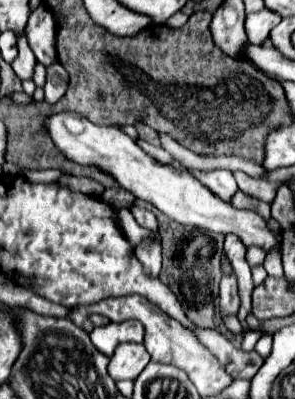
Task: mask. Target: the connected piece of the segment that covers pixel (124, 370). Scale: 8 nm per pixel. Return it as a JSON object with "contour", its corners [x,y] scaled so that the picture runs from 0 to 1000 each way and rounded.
{"contour":[[[410,860],[376,905],[369,905],[369,940],[403,955],[403,950],[458,950],[492,915],[512,905],[512,895],[498,890],[492,865],[471,860]]]}

